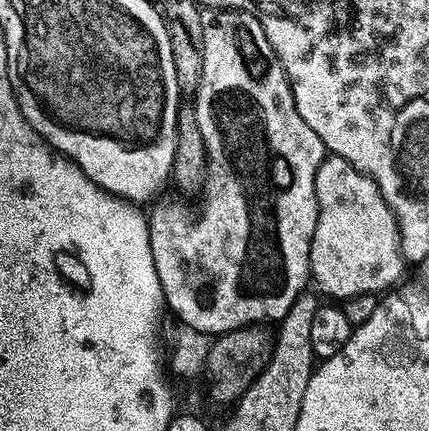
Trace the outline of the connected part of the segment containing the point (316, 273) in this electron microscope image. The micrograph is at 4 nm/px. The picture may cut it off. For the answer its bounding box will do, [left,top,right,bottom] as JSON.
[310,153,406,301]

